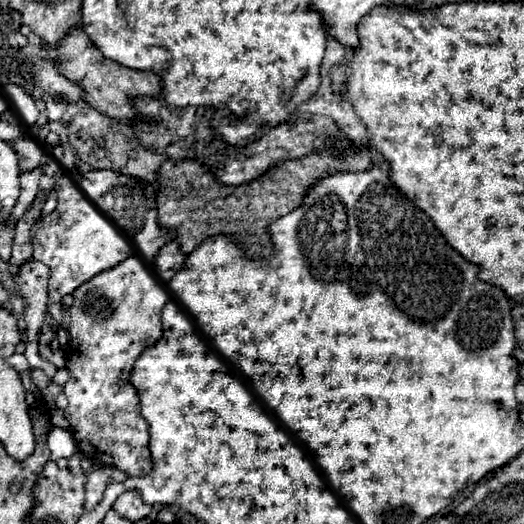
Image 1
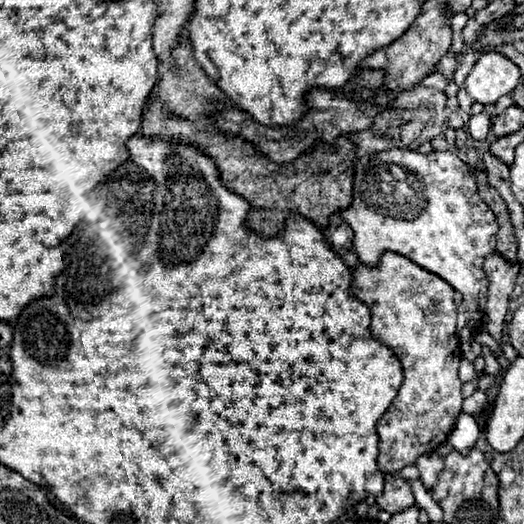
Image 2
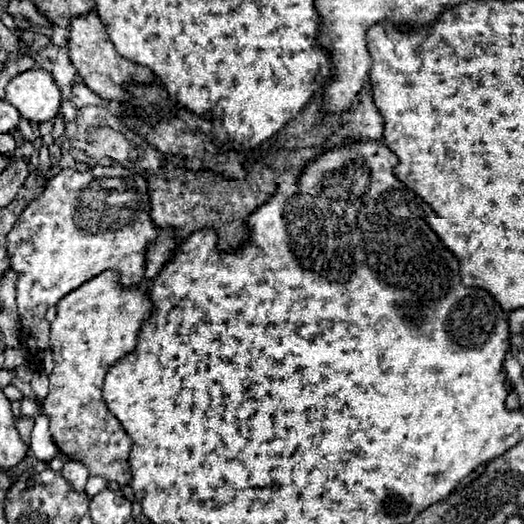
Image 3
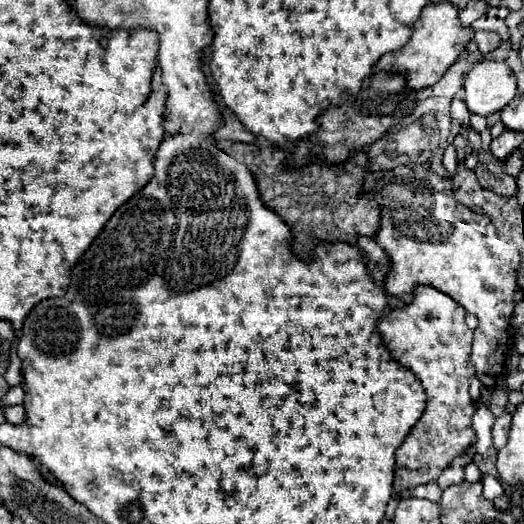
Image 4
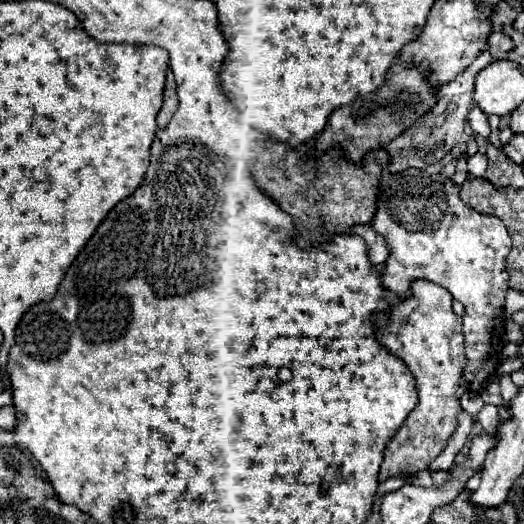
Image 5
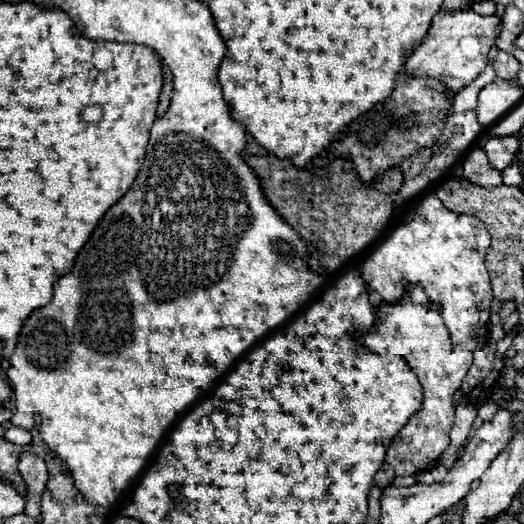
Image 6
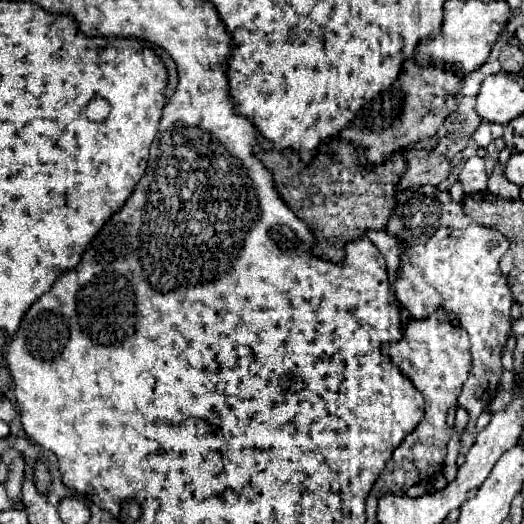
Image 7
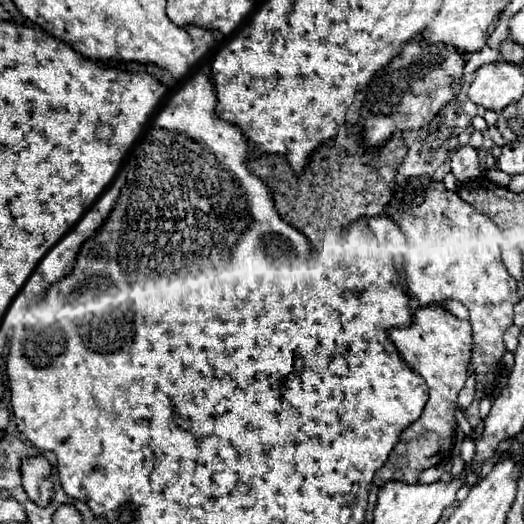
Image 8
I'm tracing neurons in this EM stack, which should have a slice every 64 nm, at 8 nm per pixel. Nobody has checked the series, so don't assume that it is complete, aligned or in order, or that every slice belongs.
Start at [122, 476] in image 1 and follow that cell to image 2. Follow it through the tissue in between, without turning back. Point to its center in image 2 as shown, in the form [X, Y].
[430, 465]

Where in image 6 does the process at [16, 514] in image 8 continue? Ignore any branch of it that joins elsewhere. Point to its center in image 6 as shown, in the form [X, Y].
[4, 501]

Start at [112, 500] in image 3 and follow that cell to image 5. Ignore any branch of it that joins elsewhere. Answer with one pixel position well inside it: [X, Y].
[405, 512]

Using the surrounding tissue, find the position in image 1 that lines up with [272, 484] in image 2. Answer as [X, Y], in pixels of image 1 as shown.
[260, 487]

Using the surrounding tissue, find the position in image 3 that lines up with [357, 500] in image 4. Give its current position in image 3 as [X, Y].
[167, 493]

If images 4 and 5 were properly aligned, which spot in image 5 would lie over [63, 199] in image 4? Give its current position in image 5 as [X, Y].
[52, 201]

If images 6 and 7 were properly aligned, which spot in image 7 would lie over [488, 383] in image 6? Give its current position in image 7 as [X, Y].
[485, 391]

